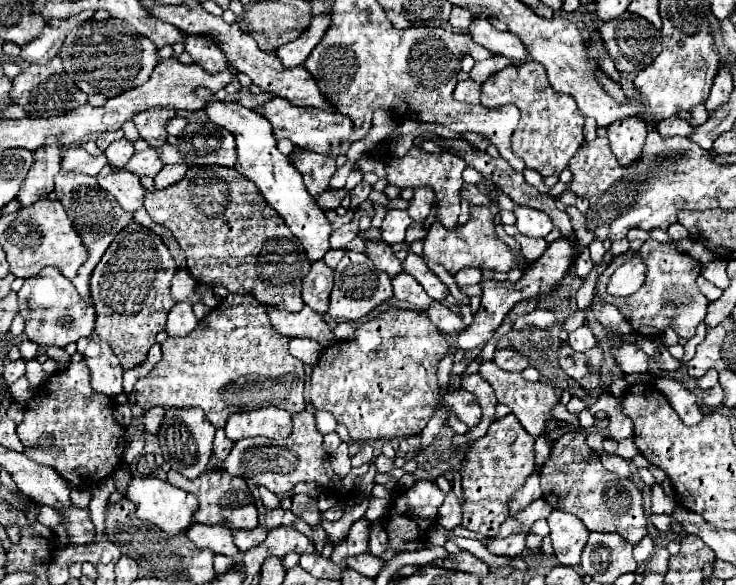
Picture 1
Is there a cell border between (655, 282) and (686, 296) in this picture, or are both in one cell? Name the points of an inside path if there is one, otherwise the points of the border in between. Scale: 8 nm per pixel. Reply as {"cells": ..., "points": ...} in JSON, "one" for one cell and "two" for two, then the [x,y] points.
{"cells":"one","points":[[669,288]]}

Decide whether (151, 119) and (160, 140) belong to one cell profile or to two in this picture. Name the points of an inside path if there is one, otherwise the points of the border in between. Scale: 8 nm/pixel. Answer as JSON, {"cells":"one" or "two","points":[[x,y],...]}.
{"cells":"one","points":[[162,138]]}

